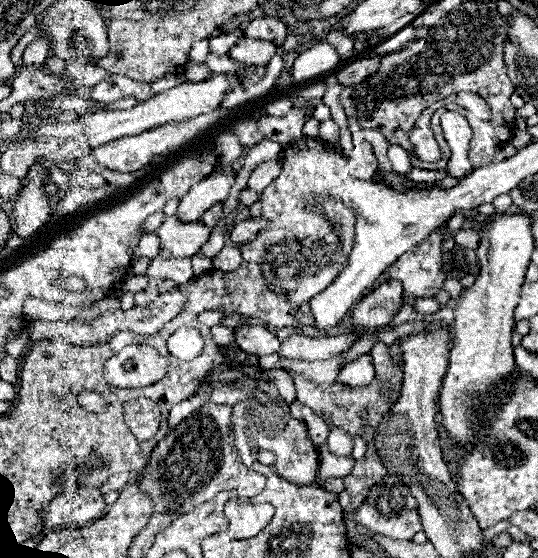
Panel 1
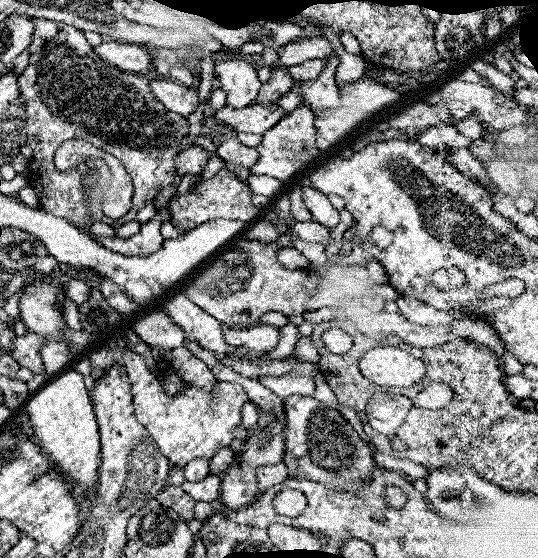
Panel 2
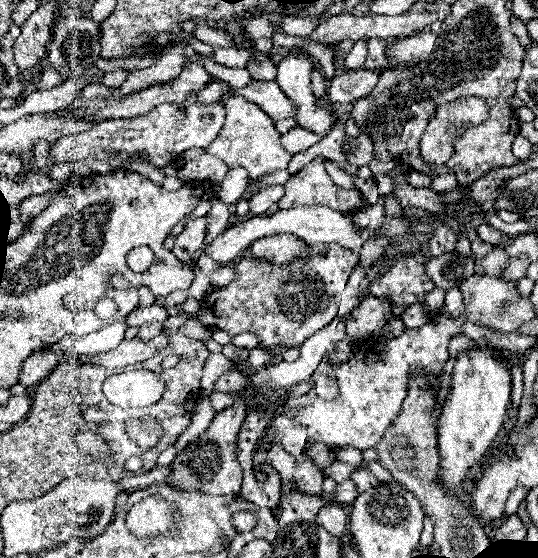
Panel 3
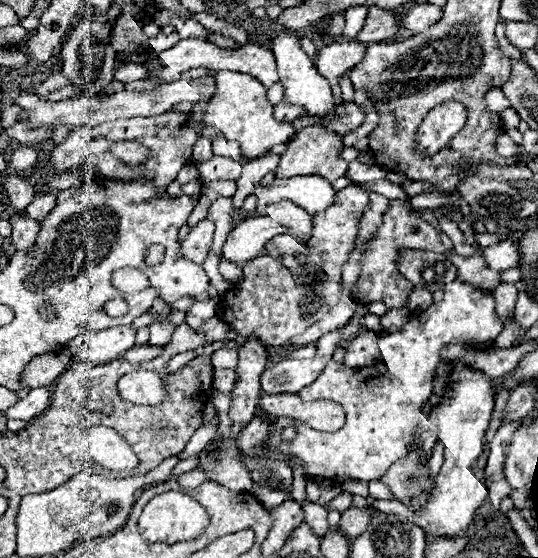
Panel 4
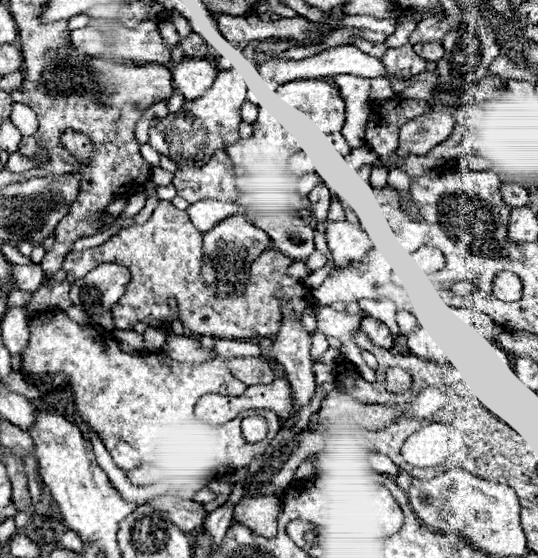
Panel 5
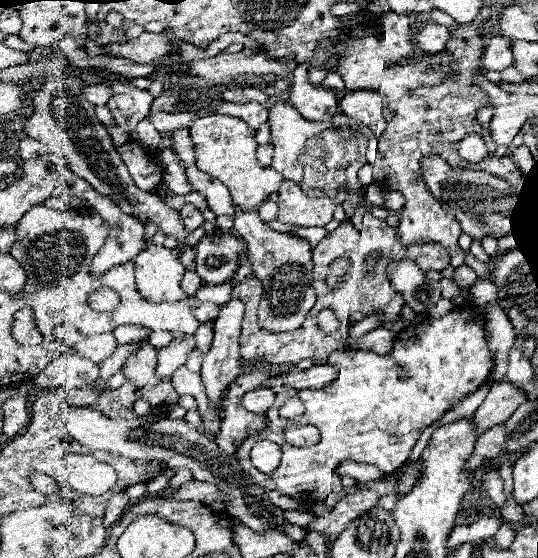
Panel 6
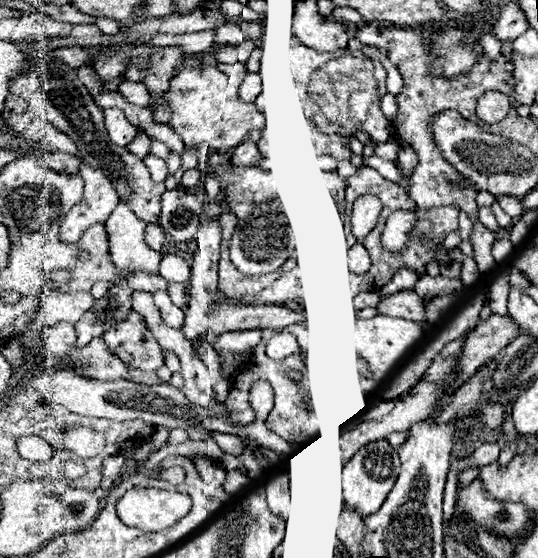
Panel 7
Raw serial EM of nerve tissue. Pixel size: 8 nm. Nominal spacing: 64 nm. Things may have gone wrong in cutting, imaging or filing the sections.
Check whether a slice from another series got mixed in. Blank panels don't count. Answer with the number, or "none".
none

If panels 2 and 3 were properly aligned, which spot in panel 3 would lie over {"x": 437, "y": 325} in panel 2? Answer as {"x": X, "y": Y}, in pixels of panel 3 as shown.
{"x": 90, "y": 348}

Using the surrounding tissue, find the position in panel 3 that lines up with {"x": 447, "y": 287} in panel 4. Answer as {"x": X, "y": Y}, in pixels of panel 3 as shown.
{"x": 461, "y": 285}

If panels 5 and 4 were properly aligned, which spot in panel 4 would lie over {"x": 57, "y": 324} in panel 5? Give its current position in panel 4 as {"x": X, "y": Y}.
{"x": 461, "y": 302}

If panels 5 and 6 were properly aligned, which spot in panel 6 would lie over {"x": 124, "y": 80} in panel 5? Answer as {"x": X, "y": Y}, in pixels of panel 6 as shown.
{"x": 391, "y": 77}

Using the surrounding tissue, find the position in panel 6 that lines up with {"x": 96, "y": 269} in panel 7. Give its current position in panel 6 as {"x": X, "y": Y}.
{"x": 119, "y": 311}

